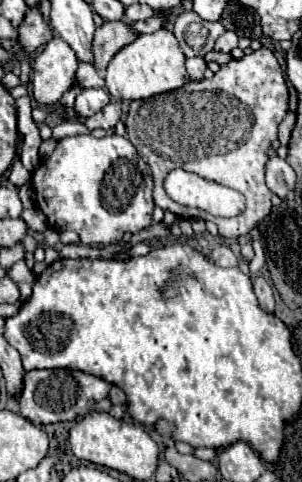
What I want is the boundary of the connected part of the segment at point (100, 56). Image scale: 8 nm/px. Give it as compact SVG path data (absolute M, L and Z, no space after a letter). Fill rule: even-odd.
M124 20L104 22L94 34L94 44L92 44L94 68L100 68L100 72L104 72L104 68L114 58L114 54L124 46L128 46L130 42L134 42L136 38L138 32L132 28L130 22Z

